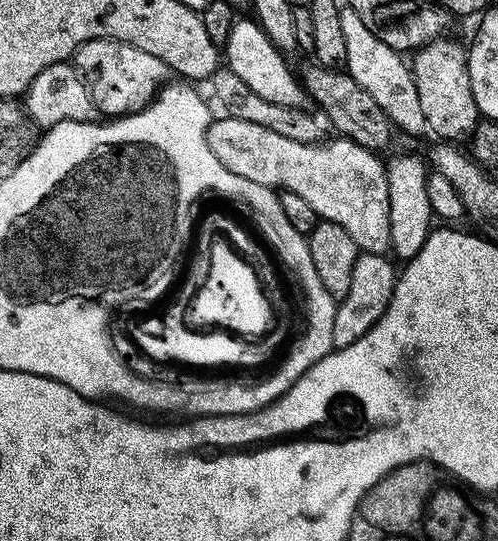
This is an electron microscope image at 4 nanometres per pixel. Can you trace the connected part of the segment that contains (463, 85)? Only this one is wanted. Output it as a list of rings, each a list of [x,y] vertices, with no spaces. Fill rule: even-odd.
[[[442,38],[425,45],[411,60],[413,81],[419,90],[419,106],[423,106],[426,129],[430,133],[433,131],[438,136],[436,139],[441,142],[461,142],[479,123],[475,98],[471,94],[466,56],[464,47],[452,44],[449,38]]]

